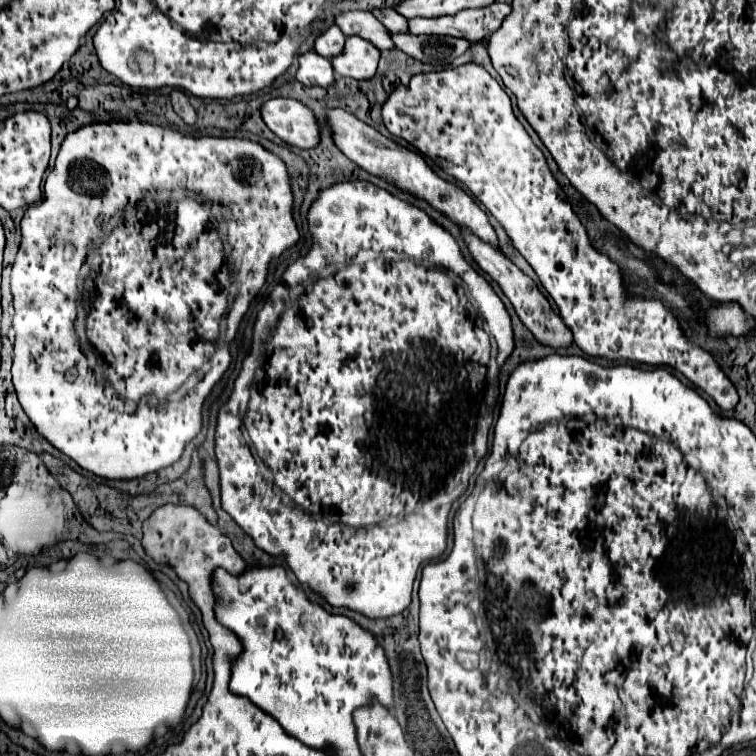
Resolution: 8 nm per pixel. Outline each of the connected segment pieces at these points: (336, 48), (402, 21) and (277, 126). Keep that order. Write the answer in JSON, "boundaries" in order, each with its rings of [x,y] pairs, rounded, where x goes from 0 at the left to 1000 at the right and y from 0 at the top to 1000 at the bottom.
{"boundaries":[[[[438,33],[427,46],[422,46],[419,49],[419,54],[417,54],[417,67],[422,70],[422,73],[427,73],[427,75],[443,75],[446,70],[451,70],[454,67],[454,62],[456,62],[456,46],[451,44],[451,38],[446,36],[446,33]]],[[[496,12],[493,20],[517,41],[517,44],[541,44],[538,25],[530,22],[522,12]]],[[[358,131],[348,139],[345,152],[353,168],[380,192],[396,197],[414,197],[425,187],[425,171],[414,155],[414,147],[393,131]]]]}

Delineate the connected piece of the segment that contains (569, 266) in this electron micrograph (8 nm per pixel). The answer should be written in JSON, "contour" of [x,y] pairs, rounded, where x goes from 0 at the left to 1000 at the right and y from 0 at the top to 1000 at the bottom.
{"contour":[[[618,83],[599,91],[549,99],[538,115],[528,112],[515,126],[507,139],[507,163],[515,176],[536,184],[562,208],[573,210],[594,231],[610,239],[626,255],[626,261],[631,261],[642,271],[642,276],[668,300],[684,332],[697,343],[724,388],[734,396],[745,425],[761,443],[761,454],[776,470],[800,472],[808,478],[829,475],[853,483],[885,483],[901,491],[919,512],[930,515],[940,528],[946,528],[946,533],[956,544],[964,544],[975,536],[978,522],[970,515],[970,507],[962,501],[962,496],[935,464],[917,456],[903,443],[896,422],[874,398],[829,393],[819,353],[782,324],[774,300],[758,282],[753,266],[747,263],[747,255],[729,231],[716,197],[708,194],[700,176],[679,152],[673,126],[636,86]]]}

